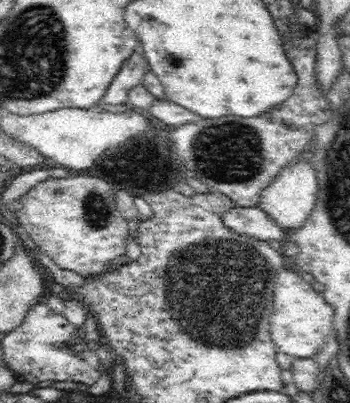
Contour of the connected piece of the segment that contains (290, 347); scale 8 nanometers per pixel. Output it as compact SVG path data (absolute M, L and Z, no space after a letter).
M283 271L275 283L275 303L271 315L271 337L277 351L283 351L292 358L316 357L317 349L325 345L333 329L333 309L325 303L323 295L305 283L297 273Z

